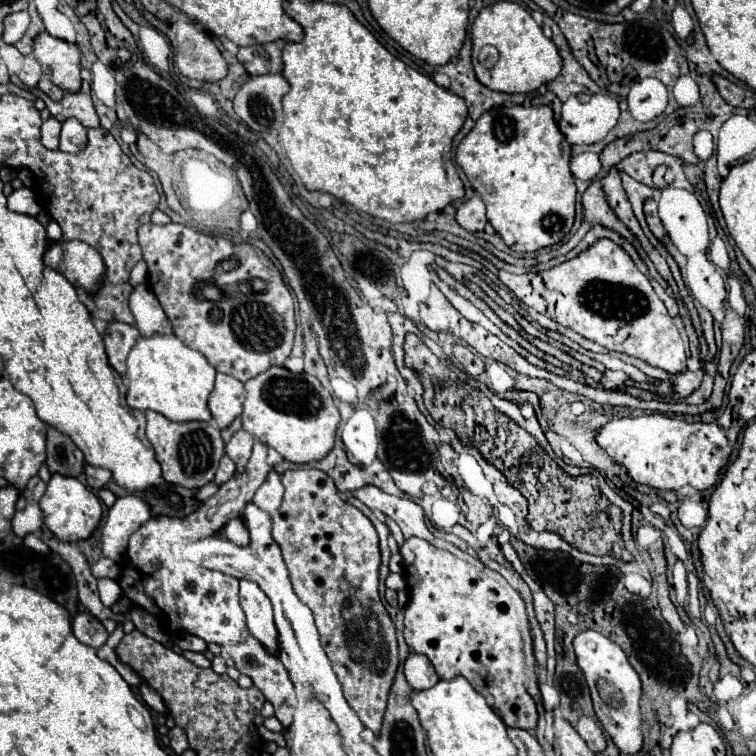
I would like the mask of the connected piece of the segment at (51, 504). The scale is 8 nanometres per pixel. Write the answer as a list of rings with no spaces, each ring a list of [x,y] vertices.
[[[51,476],[47,484],[47,492],[39,502],[43,510],[43,522],[45,526],[63,542],[77,542],[77,540],[89,540],[93,530],[99,526],[103,508],[99,498],[87,490],[77,478],[65,478],[65,476]]]

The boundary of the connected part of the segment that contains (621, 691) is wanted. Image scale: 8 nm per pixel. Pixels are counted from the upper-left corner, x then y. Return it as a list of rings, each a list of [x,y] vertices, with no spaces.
[[[585,630],[577,634],[573,640],[575,654],[577,654],[577,664],[585,674],[587,686],[591,690],[593,698],[593,708],[595,714],[601,722],[601,726],[607,730],[607,734],[613,738],[615,746],[625,752],[625,754],[637,754],[643,746],[643,732],[641,732],[641,678],[629,664],[625,652],[611,642],[607,636],[595,632],[595,630]]]

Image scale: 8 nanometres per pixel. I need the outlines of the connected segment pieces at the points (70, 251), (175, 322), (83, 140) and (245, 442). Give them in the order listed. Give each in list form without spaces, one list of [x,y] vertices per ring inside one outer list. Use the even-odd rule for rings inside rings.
[[[81,240],[49,242],[43,262],[47,266],[51,264],[51,268],[67,276],[71,284],[83,286],[87,292],[95,292],[103,278],[103,258]]]
[[[143,224],[137,230],[143,260],[149,266],[149,286],[167,314],[173,334],[189,348],[201,352],[207,362],[223,374],[247,382],[271,366],[283,366],[291,354],[295,334],[293,296],[279,268],[255,246],[233,244],[221,236],[209,236],[185,224]]]
[[[65,120],[61,130],[61,150],[77,154],[87,146],[87,128],[77,120]]]
[[[239,430],[233,434],[233,438],[227,442],[225,446],[225,454],[237,464],[237,474],[245,468],[249,456],[251,456],[251,448],[255,444],[255,438],[245,432],[245,430]]]

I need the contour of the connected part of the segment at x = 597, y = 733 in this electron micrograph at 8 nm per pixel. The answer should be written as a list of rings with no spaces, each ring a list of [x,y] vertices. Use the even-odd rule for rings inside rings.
[[[581,716],[575,730],[587,742],[589,750],[593,750],[593,752],[603,752],[605,750],[605,736],[603,736],[603,730],[597,724],[597,720],[593,720],[589,716]]]

